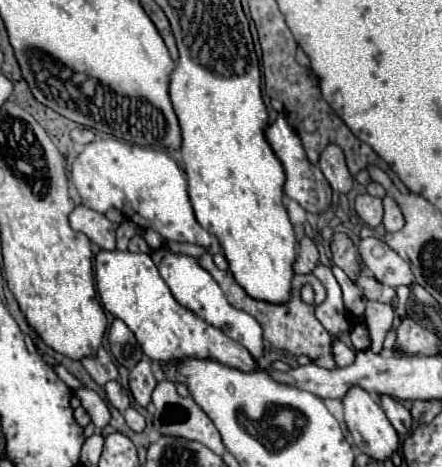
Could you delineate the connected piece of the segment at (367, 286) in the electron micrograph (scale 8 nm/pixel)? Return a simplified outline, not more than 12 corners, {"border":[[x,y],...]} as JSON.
{"border":[[365,266],[357,276],[357,286],[367,300],[387,302],[395,290],[369,276]]}

